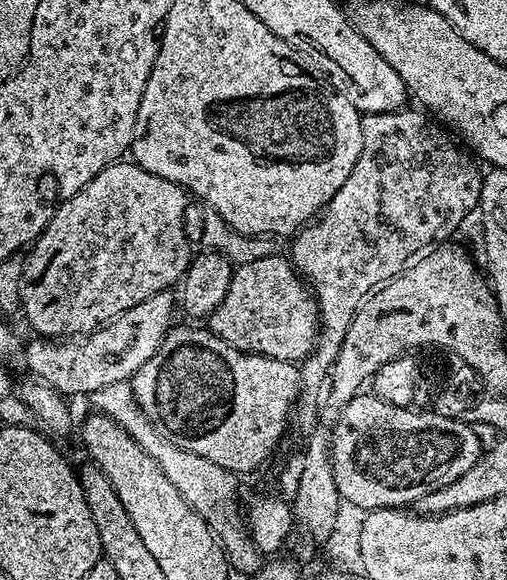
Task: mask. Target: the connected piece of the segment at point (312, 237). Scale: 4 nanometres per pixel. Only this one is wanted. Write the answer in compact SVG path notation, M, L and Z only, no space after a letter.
M409 109L362 117L363 148L351 176L343 180L343 188L335 192L319 217L292 235L291 261L313 291L319 319L317 342L299 366L301 388L295 403L295 422L301 426L313 426L317 422L317 393L320 392L321 385L322 390L326 385L327 375L339 356L340 345L347 335L348 325L366 295L396 278L405 270L410 259L420 255L430 244L448 239L448 234L455 233L460 228L461 221L468 216L469 210L476 211L481 201L483 174L480 169L477 171L478 163L460 145L457 147L449 139L450 131L444 125L438 124L420 109Z

